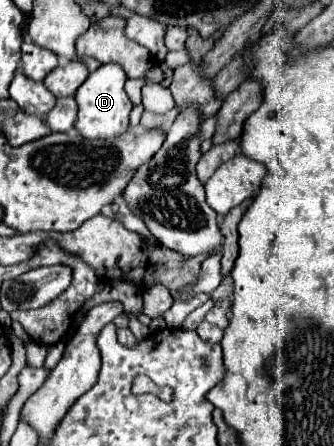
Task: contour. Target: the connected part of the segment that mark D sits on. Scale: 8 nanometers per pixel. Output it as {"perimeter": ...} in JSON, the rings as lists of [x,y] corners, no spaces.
{"perimeter":[[[116,63],[100,65],[94,73],[88,75],[88,79],[80,85],[74,99],[78,103],[78,117],[76,117],[76,129],[86,139],[108,139],[126,133],[128,129],[128,115],[132,111],[132,103],[124,91],[126,73]]]}

